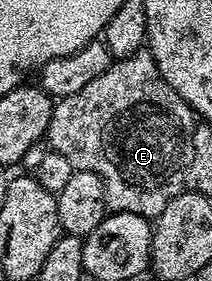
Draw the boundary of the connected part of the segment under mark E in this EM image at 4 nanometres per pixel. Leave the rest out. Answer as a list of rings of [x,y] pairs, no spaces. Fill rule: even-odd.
[[[147,50],[114,60],[112,66],[71,98],[56,101],[44,139],[54,152],[71,162],[74,172],[99,174],[105,187],[105,207],[109,212],[139,214],[156,218],[163,206],[186,187],[193,163],[195,113],[167,86],[153,55]]]

